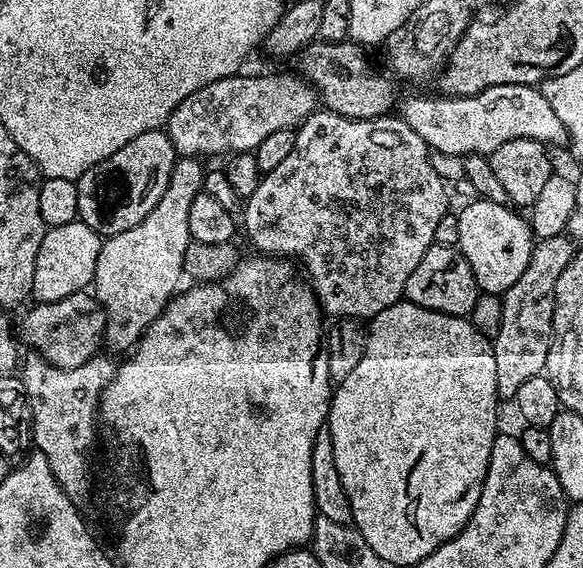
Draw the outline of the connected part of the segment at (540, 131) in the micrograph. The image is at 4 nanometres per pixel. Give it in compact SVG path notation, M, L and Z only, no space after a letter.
M493 85L476 95L419 95L403 103L401 118L417 137L427 142L432 152L443 155L491 156L505 141L532 139L538 143L554 145L567 143L567 130L561 125L553 105L545 101L538 86Z

